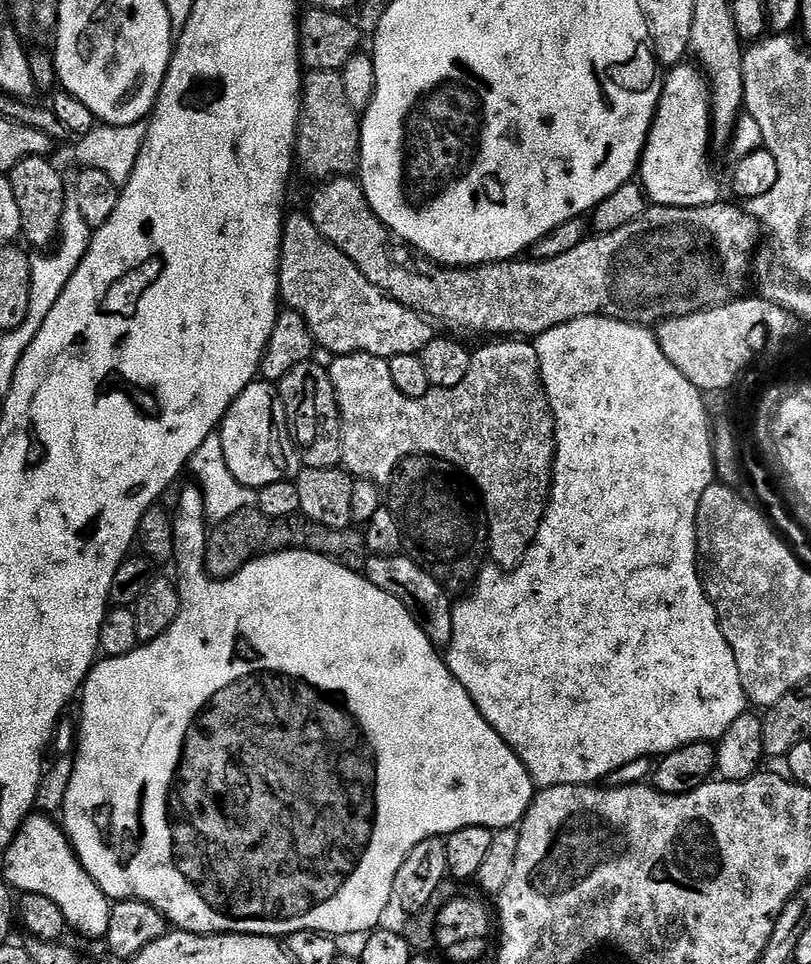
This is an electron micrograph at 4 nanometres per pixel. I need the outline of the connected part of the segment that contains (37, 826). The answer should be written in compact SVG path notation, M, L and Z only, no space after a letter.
M33 814L25 820L24 825L16 831L16 836L10 842L8 851L3 853L4 876L17 888L17 893L43 894L45 898L50 898L50 902L55 902L58 910L66 914L66 922L73 933L81 932L82 935L89 936L92 940L103 941L110 927L113 901L109 900L108 895L98 887L94 878L90 878L87 869L81 866L80 859L68 840L68 833L57 821L55 824L52 820L55 819L44 814Z

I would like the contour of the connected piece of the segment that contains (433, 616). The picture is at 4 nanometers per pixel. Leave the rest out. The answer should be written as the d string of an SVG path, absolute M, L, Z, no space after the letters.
M407 554L396 556L369 555L362 575L370 582L374 582L374 586L378 586L378 590L398 598L398 602L402 602L402 606L406 606L406 610L412 615L414 622L426 634L426 638L430 638L432 644L437 646L448 645L452 637L454 604L449 593L440 587L440 583L429 574L427 568L421 568Z

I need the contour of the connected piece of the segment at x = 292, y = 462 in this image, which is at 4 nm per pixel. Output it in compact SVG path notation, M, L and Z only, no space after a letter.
M271 383L248 384L228 407L218 434L222 438L222 450L226 450L226 466L230 466L230 474L248 488L259 490L274 482L292 480L301 471L284 404L279 391Z

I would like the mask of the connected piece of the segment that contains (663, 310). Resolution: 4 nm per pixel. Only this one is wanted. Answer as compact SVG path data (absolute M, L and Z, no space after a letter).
M341 174L335 178L329 178L319 185L320 189L312 196L312 201L306 207L306 215L312 219L312 225L319 230L324 237L332 243L368 281L376 287L379 292L385 292L394 302L406 306L410 310L420 313L421 316L437 325L445 324L448 328L457 328L460 332L485 332L488 338L535 338L541 336L546 330L554 330L571 320L577 320L583 316L609 316L615 320L621 320L627 324L642 324L645 326L656 326L666 320L673 320L676 316L689 316L695 312L701 312L707 308L717 308L719 304L727 304L728 301L737 299L744 288L744 279L748 276L748 259L752 256L752 247L756 244L756 232L758 236L758 225L747 211L740 209L735 203L724 204L717 202L698 206L697 208L682 208L679 206L649 206L645 208L644 213L634 222L622 226L622 230L613 232L601 232L599 234L589 235L574 250L569 250L566 254L558 254L558 258L549 260L533 259L514 259L499 264L481 264L478 268L445 268L438 264L433 264L427 258L417 259L415 255L405 245L397 242L392 233L382 221L376 217L374 210L366 202L364 191L360 188L359 179L353 178L348 174Z

